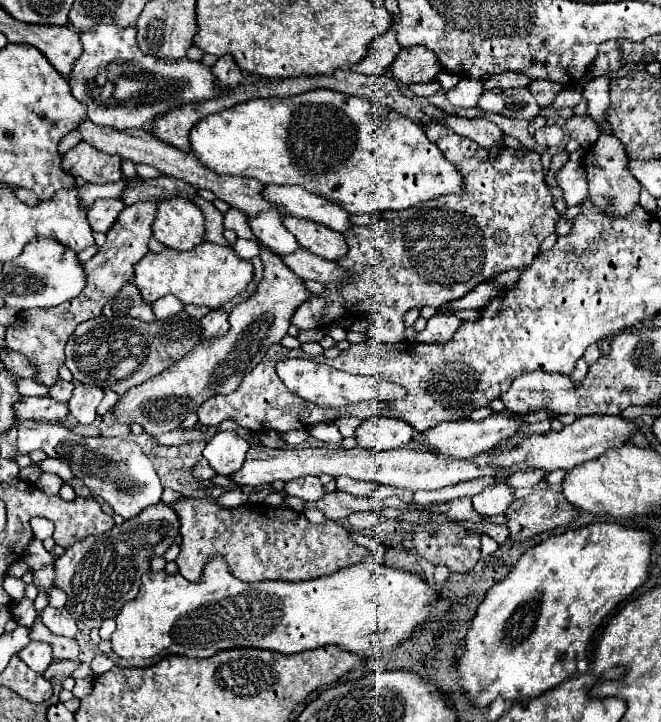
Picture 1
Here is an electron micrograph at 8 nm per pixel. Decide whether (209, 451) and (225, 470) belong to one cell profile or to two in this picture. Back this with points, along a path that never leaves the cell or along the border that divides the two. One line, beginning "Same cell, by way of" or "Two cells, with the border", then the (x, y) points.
Same cell, by way of (216, 461)

